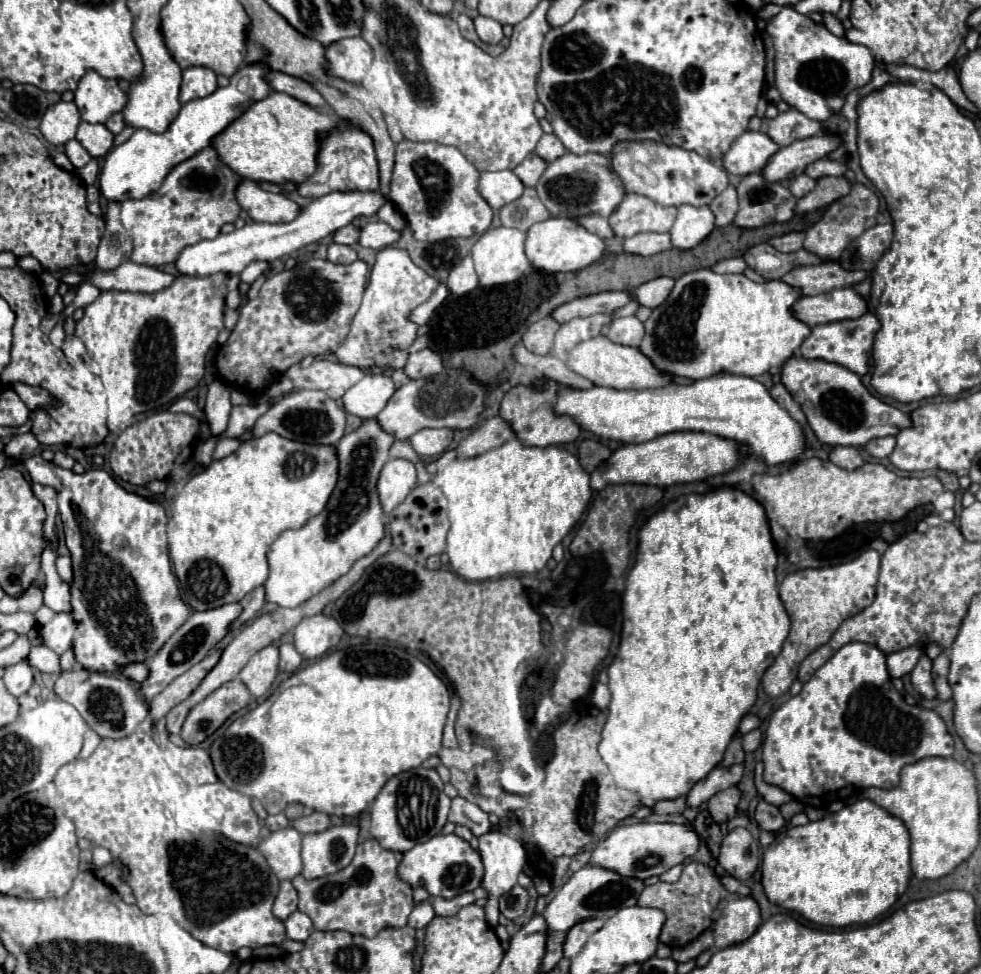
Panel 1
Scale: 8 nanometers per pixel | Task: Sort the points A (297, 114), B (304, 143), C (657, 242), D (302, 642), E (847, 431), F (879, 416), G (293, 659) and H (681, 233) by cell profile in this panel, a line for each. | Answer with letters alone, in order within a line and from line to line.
A B
C
D
E F
G
H

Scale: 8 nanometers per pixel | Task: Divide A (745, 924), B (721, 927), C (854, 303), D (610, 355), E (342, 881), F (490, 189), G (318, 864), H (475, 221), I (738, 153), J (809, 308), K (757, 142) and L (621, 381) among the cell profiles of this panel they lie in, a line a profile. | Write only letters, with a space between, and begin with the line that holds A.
A B
C J
D L
E
F
G
H
I K

